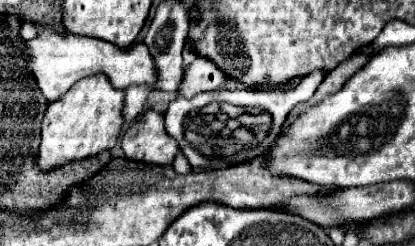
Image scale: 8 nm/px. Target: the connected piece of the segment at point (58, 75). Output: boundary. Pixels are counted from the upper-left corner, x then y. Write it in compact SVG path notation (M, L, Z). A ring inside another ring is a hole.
M44 28L36 34L36 38L26 40L26 48L22 52L26 60L28 72L34 76L38 88L42 90L48 102L56 102L64 96L80 78L92 74L106 74L110 84L116 90L124 90L132 84L146 84L152 86L156 82L156 72L152 64L152 56L144 48L144 44L134 44L130 50L120 50L118 46L88 36L76 34L58 34L50 28Z

